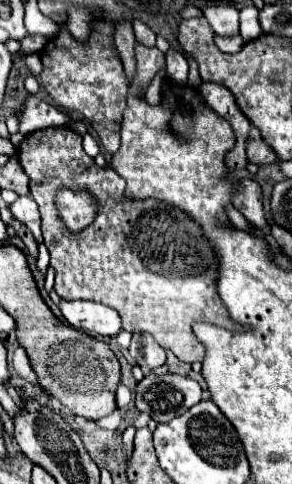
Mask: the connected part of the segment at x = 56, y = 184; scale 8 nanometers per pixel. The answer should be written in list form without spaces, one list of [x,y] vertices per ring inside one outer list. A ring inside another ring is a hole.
[[[71,126],[37,130],[25,136],[19,146],[19,162],[29,174],[31,196],[39,204],[43,242],[57,272],[55,290],[61,298],[93,300],[115,308],[125,330],[149,332],[155,342],[189,364],[205,356],[205,348],[193,332],[195,322],[205,320],[227,330],[247,330],[245,324],[231,320],[217,294],[219,258],[203,236],[203,228],[171,204],[127,198],[125,180],[115,170],[97,168],[81,146],[81,134]],[[63,186],[89,190],[97,202],[103,202],[95,220],[83,232],[69,232],[57,212],[55,196]]]

